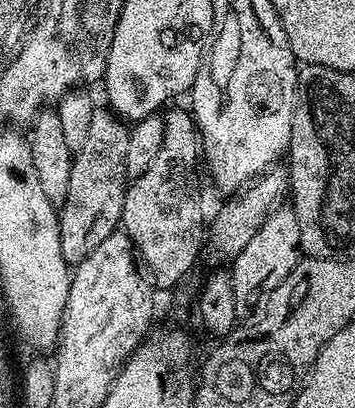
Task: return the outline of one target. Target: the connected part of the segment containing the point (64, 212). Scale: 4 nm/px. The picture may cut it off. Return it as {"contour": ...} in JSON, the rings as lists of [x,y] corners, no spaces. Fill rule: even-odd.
{"contour":[[[95,109],[88,137],[74,154],[68,200],[58,210],[61,252],[67,265],[75,266],[86,259],[101,241],[115,233],[121,223],[123,200],[128,185],[128,136],[129,127],[121,119],[107,109]]]}

